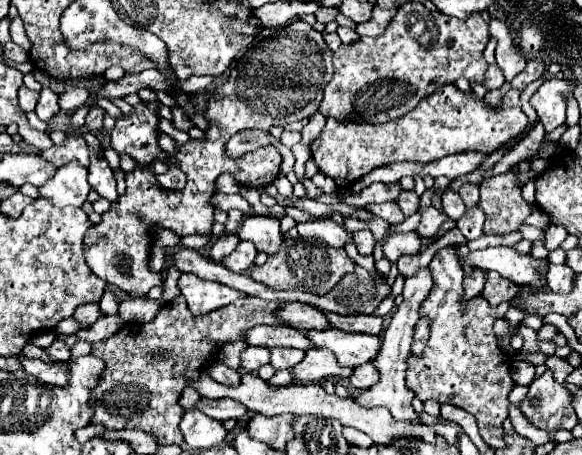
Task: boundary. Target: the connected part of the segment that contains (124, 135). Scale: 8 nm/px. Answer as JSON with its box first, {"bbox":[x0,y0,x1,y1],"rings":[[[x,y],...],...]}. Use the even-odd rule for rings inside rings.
{"bbox":[84,19,332,297],"rings":[[[296,19],[286,27],[260,31],[256,41],[248,45],[246,53],[232,63],[226,83],[222,83],[206,103],[204,117],[210,129],[204,133],[202,141],[190,139],[184,145],[176,143],[176,155],[162,151],[158,145],[158,105],[150,101],[140,101],[130,113],[116,119],[110,133],[110,145],[114,151],[130,155],[136,161],[136,169],[126,173],[126,193],[112,203],[110,211],[102,215],[98,225],[88,229],[84,239],[84,257],[92,273],[134,297],[146,297],[152,287],[162,285],[162,274],[153,273],[149,268],[148,249],[152,245],[154,229],[170,229],[182,237],[194,233],[210,235],[214,223],[212,195],[216,193],[216,179],[226,171],[238,181],[250,181],[252,189],[270,185],[280,173],[280,151],[268,145],[230,161],[226,157],[228,139],[244,129],[270,129],[276,123],[292,123],[314,115],[322,103],[324,87],[332,81],[332,75],[332,51],[324,43],[322,33]],[[156,161],[176,163],[186,173],[186,187],[180,191],[164,191],[152,169],[152,163]],[[120,253],[132,261],[130,273],[124,279],[118,279],[116,269]]]}

